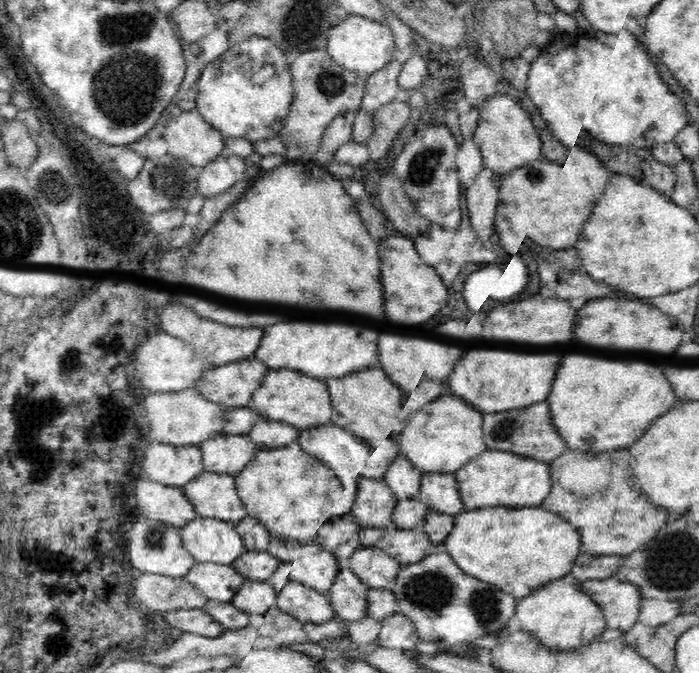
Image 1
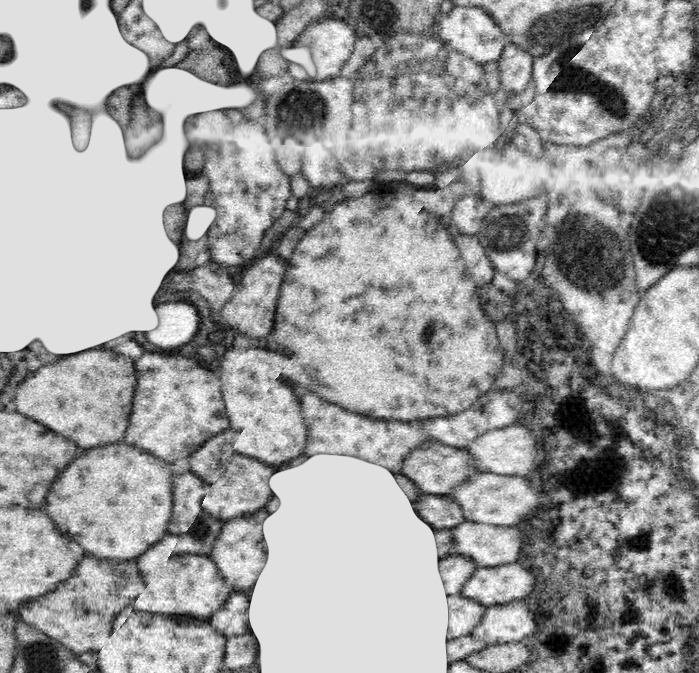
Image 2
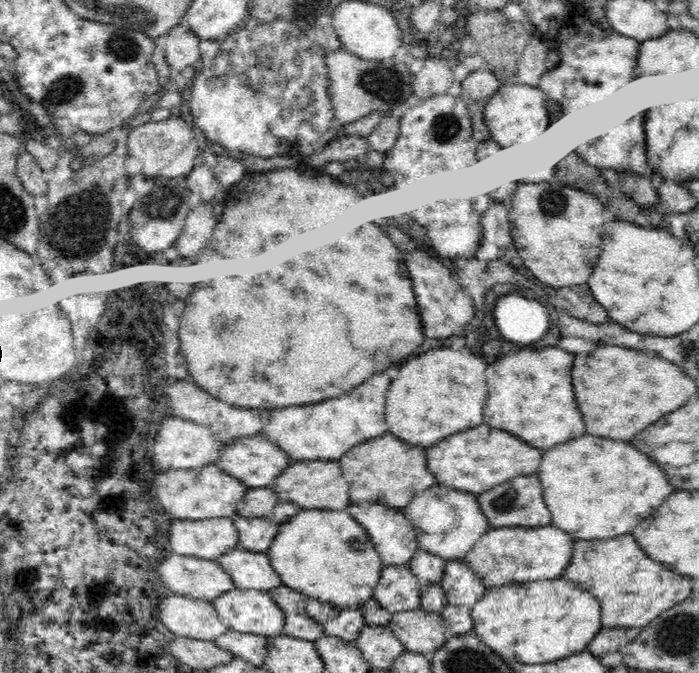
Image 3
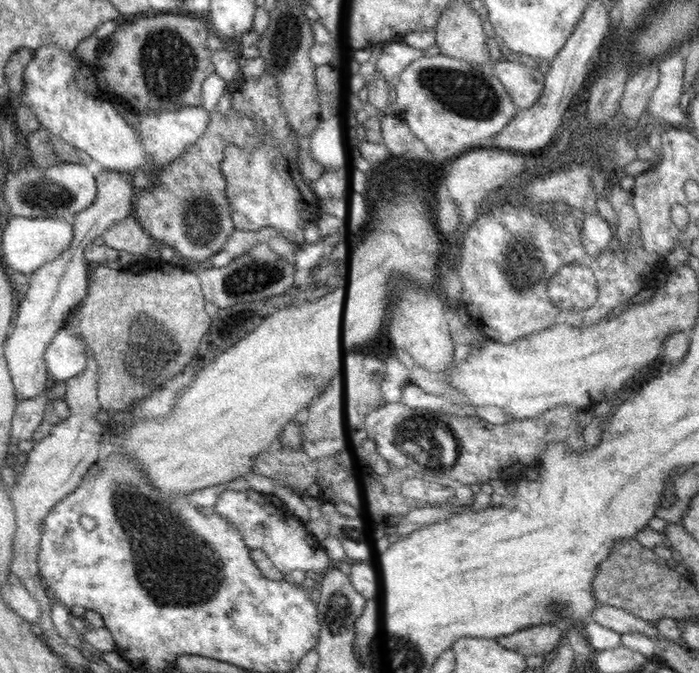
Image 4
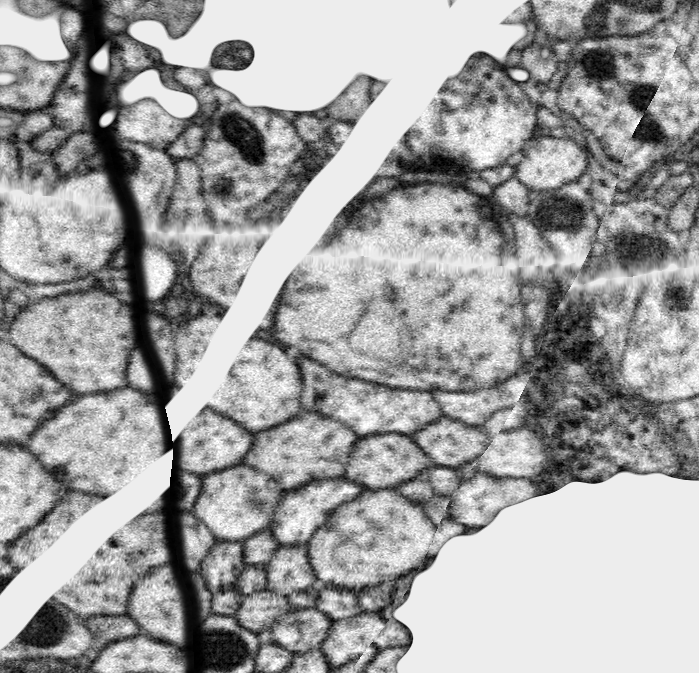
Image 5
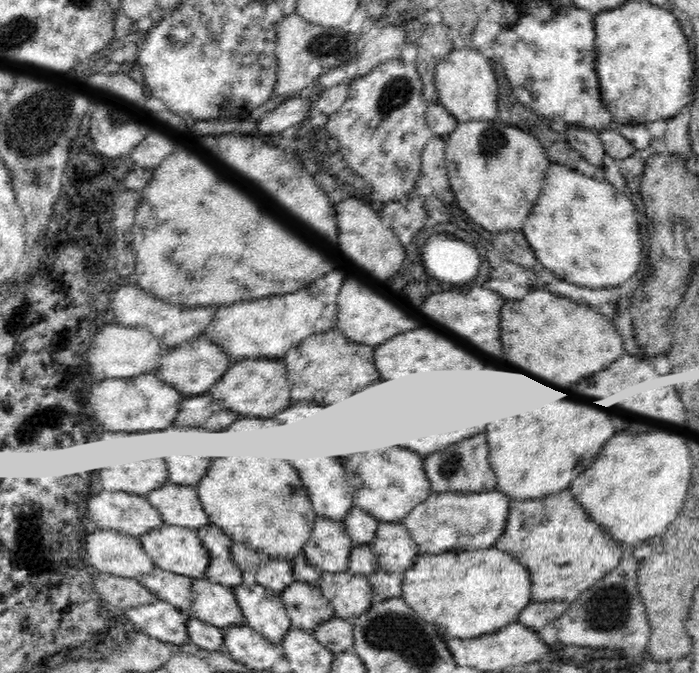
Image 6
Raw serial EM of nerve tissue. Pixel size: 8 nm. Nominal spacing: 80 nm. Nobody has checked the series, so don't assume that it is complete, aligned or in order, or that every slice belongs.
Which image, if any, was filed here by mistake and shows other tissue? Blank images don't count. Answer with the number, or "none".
4

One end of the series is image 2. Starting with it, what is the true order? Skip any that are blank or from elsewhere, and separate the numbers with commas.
2, 3, 6, 5, 1

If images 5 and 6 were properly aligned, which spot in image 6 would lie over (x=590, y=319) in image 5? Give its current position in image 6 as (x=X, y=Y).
(x=59, y=196)

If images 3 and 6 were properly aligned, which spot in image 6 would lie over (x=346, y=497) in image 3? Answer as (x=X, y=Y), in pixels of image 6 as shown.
(x=286, y=402)

